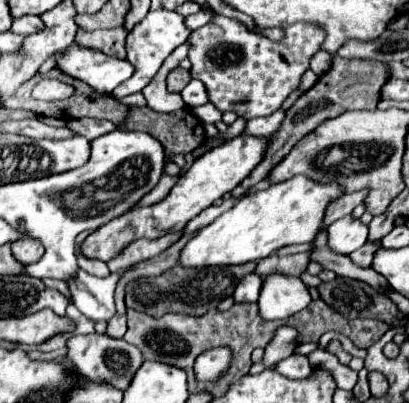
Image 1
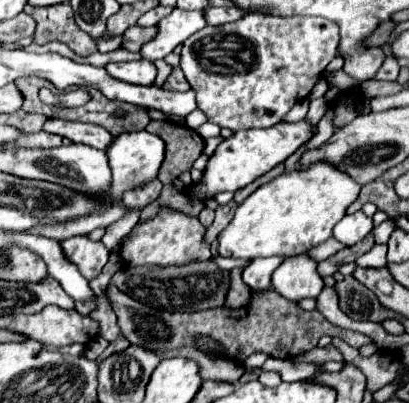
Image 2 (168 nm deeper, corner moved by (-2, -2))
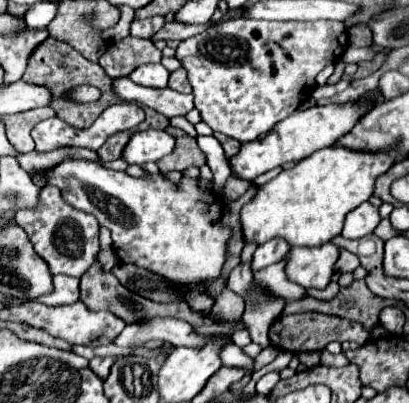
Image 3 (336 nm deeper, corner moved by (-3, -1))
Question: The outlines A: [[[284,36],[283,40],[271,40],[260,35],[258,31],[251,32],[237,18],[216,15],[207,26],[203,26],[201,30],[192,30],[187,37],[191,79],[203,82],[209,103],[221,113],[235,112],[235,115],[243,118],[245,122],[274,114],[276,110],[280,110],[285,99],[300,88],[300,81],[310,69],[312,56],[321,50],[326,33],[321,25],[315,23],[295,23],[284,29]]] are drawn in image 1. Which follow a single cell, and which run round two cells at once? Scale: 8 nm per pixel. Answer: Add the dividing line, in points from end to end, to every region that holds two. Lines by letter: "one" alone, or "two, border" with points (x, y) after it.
A: one

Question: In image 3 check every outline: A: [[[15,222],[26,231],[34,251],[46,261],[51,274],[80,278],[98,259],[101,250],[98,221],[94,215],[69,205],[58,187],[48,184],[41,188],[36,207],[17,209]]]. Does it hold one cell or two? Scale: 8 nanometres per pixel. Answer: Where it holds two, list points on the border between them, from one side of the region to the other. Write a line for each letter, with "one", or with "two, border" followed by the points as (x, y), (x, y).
A: one

